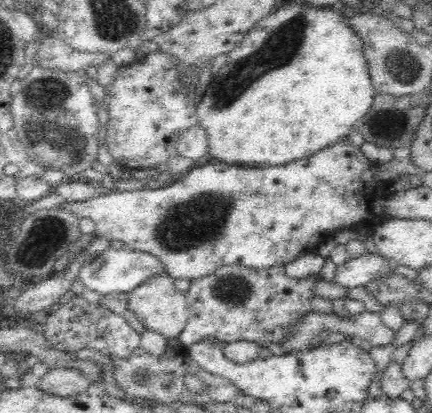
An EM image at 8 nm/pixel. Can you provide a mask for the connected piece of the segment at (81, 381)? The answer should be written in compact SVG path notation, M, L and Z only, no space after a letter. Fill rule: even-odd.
M50 368L49 371L36 383L36 387L43 392L60 396L72 397L86 392L92 384L78 369Z

